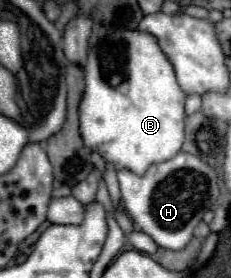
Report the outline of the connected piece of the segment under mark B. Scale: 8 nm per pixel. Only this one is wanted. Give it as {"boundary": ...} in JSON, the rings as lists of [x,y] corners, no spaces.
{"boundary":[[[111,25],[93,29],[83,71],[85,95],[79,115],[81,137],[89,151],[97,151],[117,169],[131,169],[137,175],[181,151],[185,93],[179,89],[175,71],[155,37]]]}

